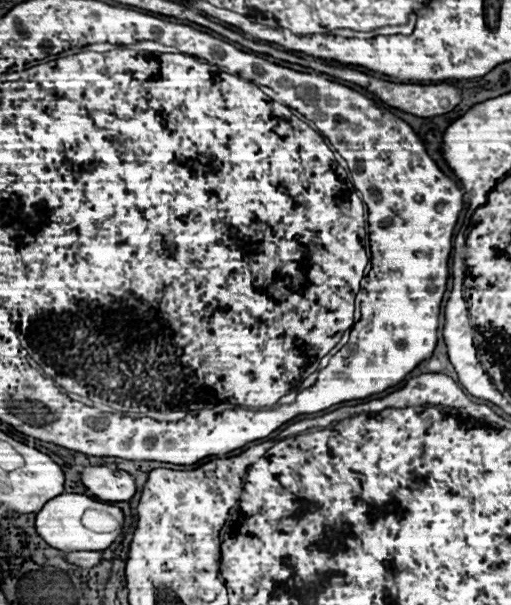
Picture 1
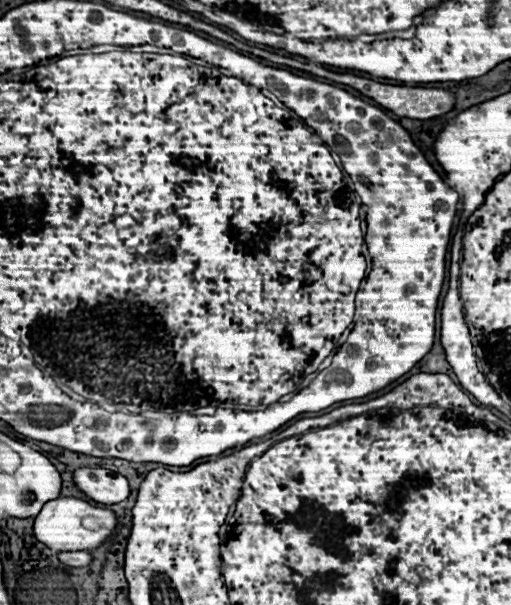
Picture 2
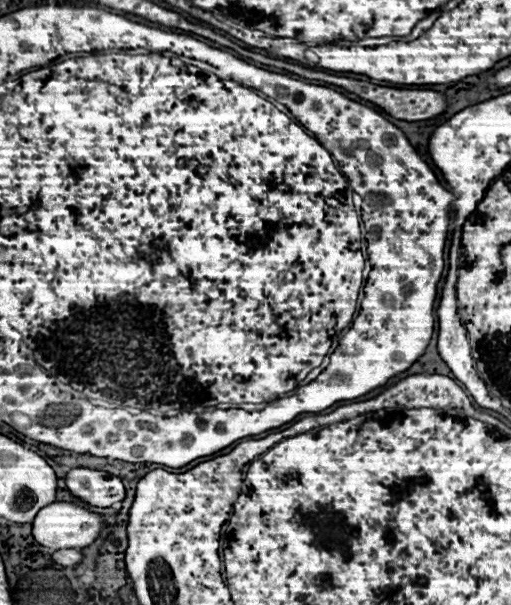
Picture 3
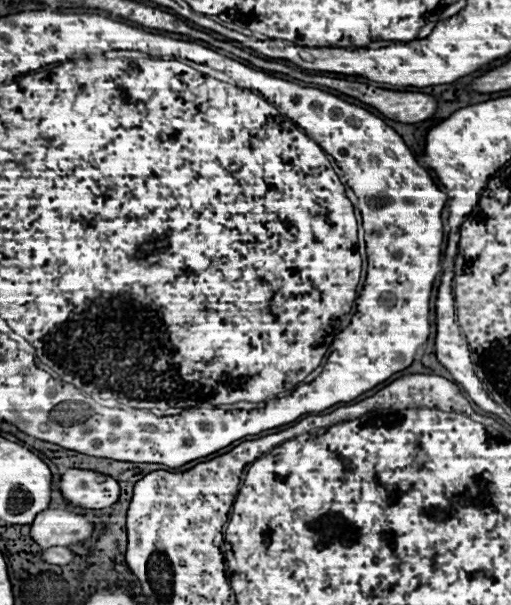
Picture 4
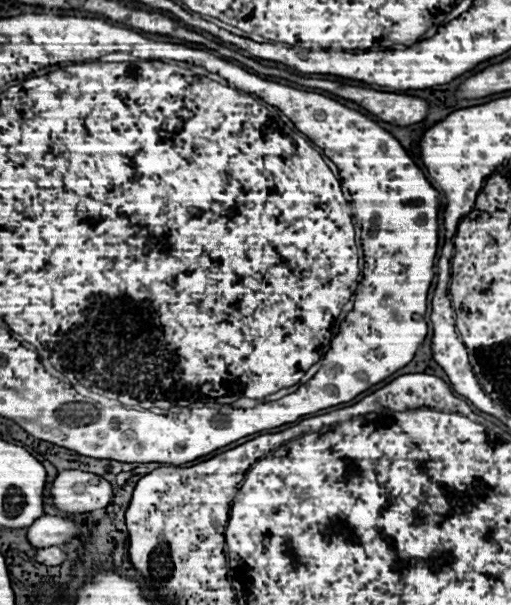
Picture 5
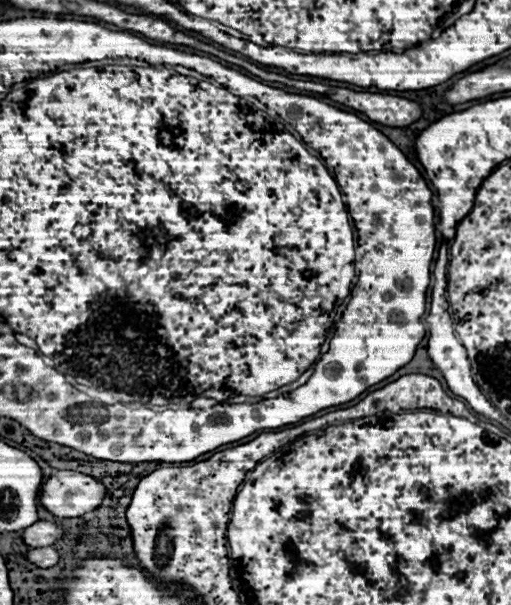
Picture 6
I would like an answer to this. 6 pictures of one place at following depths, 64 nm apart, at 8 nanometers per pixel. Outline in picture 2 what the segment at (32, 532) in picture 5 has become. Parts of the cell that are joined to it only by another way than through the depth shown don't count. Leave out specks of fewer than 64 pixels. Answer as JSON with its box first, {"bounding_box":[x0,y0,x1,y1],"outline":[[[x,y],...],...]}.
{"bounding_box":[34,498,116,552],"outline":[[[56,498],[56,500],[46,502],[44,508],[40,510],[40,514],[36,516],[34,536],[54,552],[58,552],[58,550],[92,550],[92,548],[100,546],[110,534],[86,530],[82,526],[82,518],[86,518],[86,516],[94,516],[94,518],[102,520],[102,528],[106,528],[106,522],[110,526],[116,524],[114,512],[110,512],[110,510],[92,506],[92,504],[88,504],[86,500],[80,500],[80,498]]]}

